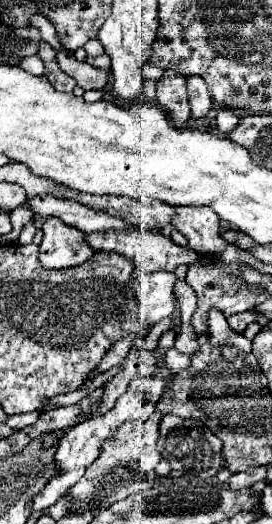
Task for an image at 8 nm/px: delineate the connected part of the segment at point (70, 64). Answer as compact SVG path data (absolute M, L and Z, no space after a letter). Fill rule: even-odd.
M56 50L56 60L58 60L58 66L62 68L62 72L68 74L70 78L74 78L80 88L84 88L84 90L100 90L100 88L106 86L106 80L108 80L110 74L106 70L90 66L88 62L74 60L74 52Z

